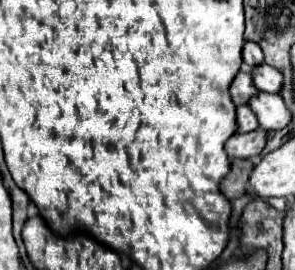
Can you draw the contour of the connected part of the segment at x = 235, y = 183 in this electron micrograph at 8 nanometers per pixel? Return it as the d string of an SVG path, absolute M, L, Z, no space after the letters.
M233 160L229 176L221 182L221 192L229 200L245 196L247 194L247 182L249 182L251 170L253 170L253 162L251 160Z

